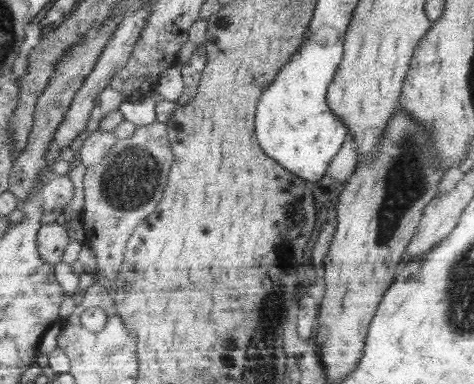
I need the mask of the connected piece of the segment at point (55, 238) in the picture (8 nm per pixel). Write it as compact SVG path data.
M65 220L42 227L39 234L39 249L42 257L52 265L63 261L66 250L72 242L71 230Z

